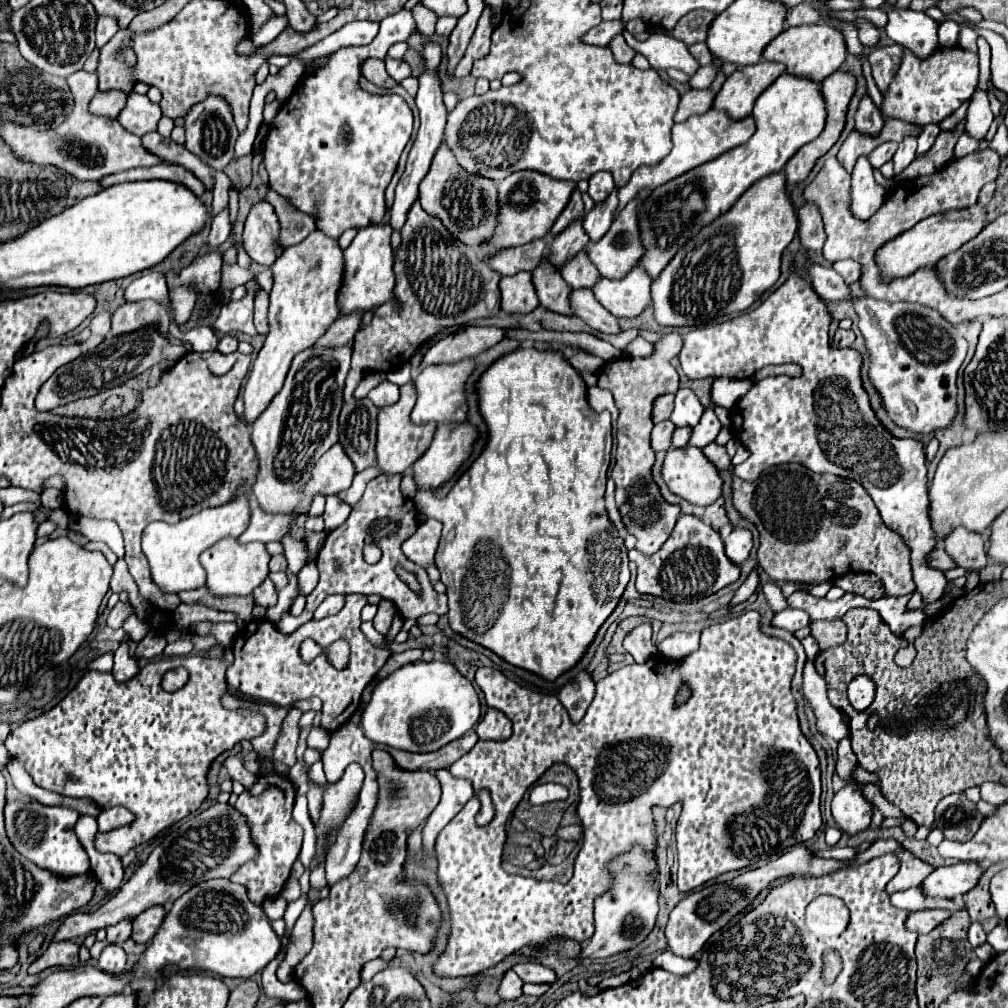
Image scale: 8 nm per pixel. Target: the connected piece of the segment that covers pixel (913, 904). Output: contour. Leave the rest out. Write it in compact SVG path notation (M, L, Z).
M909 888L909 890L903 890L903 892L895 892L891 896L891 904L895 908L909 910L909 912L925 910L925 908L949 908L949 910L965 908L963 904L957 904L953 900L933 900L933 898L927 898L927 896L923 896L921 888Z

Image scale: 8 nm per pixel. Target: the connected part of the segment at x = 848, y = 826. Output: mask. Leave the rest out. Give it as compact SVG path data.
M845 786L835 792L831 802L831 812L837 826L849 836L859 834L869 828L871 822L871 804L863 798L857 786Z

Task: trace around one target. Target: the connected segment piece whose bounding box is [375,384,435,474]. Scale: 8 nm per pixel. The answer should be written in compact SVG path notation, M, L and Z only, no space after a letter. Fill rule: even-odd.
M405 384L401 386L401 398L399 402L391 404L391 406L383 406L379 410L379 426L377 426L377 468L383 474L401 474L405 470L409 470L413 466L413 462L423 454L423 450L427 450L435 426L411 426L409 422L409 414L415 406L415 386L413 384Z

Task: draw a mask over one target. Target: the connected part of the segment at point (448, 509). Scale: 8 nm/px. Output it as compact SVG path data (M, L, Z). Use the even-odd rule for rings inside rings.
M519 346L517 350L503 354L497 358L477 380L477 396L479 396L479 412L483 422L487 424L487 442L481 454L473 460L473 464L459 476L455 486L445 498L435 498L433 492L419 490L413 498L419 512L427 518L435 518L443 524L443 536L435 554L435 566L441 572L441 582L447 586L449 596L449 624L455 632L465 638L493 650L497 656L507 660L513 666L535 672L547 680L555 680L565 670L573 668L577 660L583 656L585 648L591 644L595 632L605 622L605 618L617 606L627 582L629 582L629 560L627 548L617 532L609 532L611 522L605 510L605 482L611 461L613 446L612 419L607 410L595 412L587 402L587 384L581 378L579 370L575 370L569 360L557 348L537 348L537 346Z

